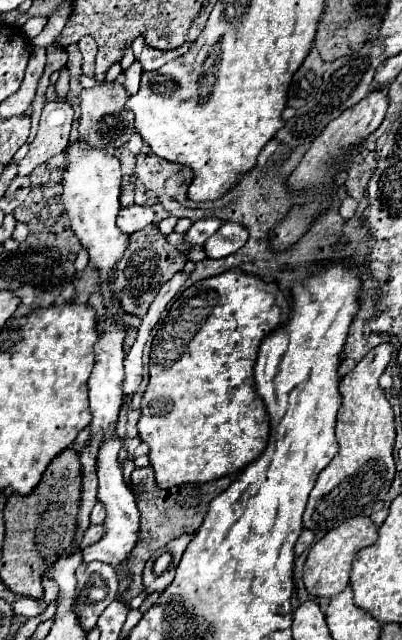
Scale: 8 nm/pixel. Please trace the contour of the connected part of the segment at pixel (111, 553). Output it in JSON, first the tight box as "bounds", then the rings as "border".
{"bounds":[81,433,139,595],"border":[[[113,433],[111,437],[107,437],[107,441],[103,441],[103,447],[99,447],[99,455],[97,455],[97,475],[99,475],[99,493],[97,499],[105,505],[107,509],[107,523],[103,523],[105,527],[105,535],[95,543],[89,545],[85,549],[81,549],[83,561],[103,561],[107,565],[111,565],[113,569],[123,569],[123,587],[119,591],[119,595],[127,593],[131,587],[131,575],[129,569],[125,567],[131,549],[137,543],[139,537],[139,509],[135,505],[135,495],[133,491],[125,485],[123,479],[123,469],[119,465],[119,451],[121,451],[121,437],[117,433]]]}

